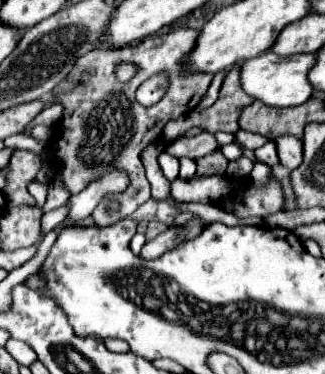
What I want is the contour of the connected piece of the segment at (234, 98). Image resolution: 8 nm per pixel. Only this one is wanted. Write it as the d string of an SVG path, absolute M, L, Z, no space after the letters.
M235 64L229 74L225 76L225 82L221 86L217 102L207 108L207 110L193 110L189 114L183 114L181 118L175 118L173 122L166 124L163 129L163 137L166 140L175 140L182 136L193 126L201 126L207 132L219 132L219 130L237 130L239 128L239 116L245 106L253 102L251 96L245 96L241 92L241 82L239 82L239 64Z

